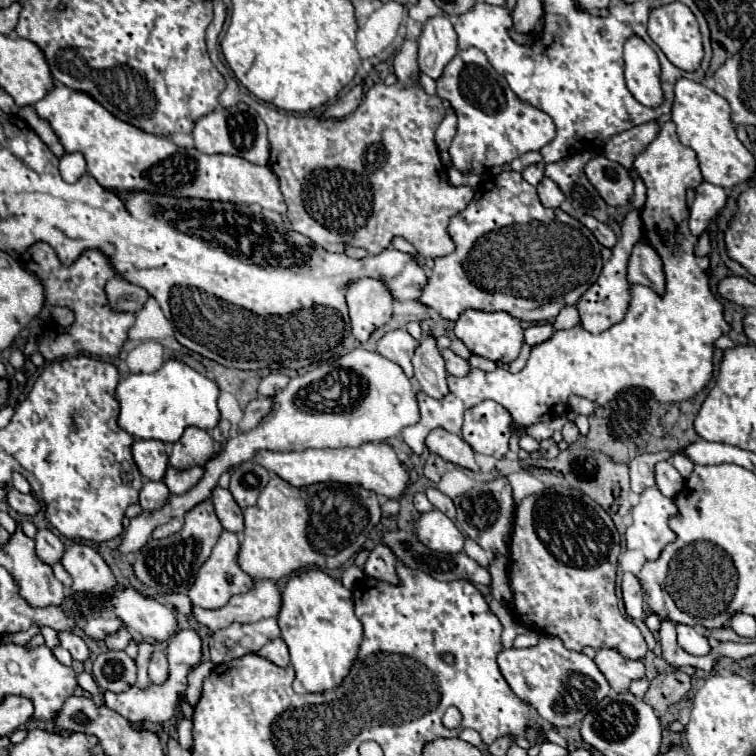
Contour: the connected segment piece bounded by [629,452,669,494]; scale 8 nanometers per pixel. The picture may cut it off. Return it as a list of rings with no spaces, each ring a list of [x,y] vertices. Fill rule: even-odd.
[[[639,454],[629,462],[629,478],[631,478],[631,490],[635,494],[641,494],[645,488],[655,486],[655,464],[659,460],[665,460],[669,454]]]

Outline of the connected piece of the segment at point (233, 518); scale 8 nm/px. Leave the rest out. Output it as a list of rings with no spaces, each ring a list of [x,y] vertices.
[[[215,486],[211,492],[211,502],[215,506],[215,514],[221,520],[223,528],[241,536],[241,532],[245,528],[243,526],[243,512],[241,512],[241,508],[237,508],[237,502],[233,500],[231,492]]]

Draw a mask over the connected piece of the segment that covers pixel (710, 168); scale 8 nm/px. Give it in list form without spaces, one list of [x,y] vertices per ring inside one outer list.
[[[679,78],[675,82],[675,102],[671,106],[671,120],[679,128],[679,142],[695,150],[705,182],[731,188],[741,182],[747,182],[755,174],[755,158],[735,136],[727,100],[705,84],[687,78]]]

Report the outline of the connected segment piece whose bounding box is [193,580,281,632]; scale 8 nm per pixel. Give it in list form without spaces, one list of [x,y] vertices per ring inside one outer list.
[[[257,580],[247,594],[233,596],[219,610],[203,610],[193,606],[195,618],[207,628],[221,630],[233,622],[249,624],[269,616],[277,616],[281,610],[281,590],[273,580]]]

